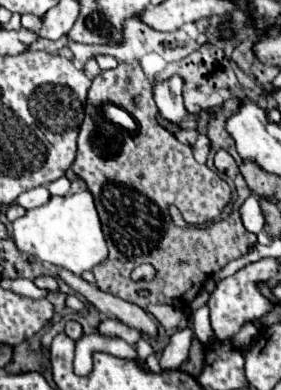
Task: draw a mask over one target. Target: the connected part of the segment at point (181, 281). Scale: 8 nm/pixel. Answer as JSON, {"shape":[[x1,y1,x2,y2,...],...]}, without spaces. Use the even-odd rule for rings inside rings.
{"shape":[[118,64,118,68,96,76,88,92,86,108,86,128,90,130,90,136,80,138,72,170,94,196,110,250,108,262,92,270,98,288,142,308,148,304,168,304,174,308,188,306,188,284,192,302,192,298,196,298,204,282,214,272,224,268,230,260,244,256,250,246,256,244,256,236,244,230,238,212,240,204,250,196,238,164,226,150,216,152,214,166,234,180,238,188,238,202,226,220,206,228,196,228,220,216,222,208,232,198,232,190,206,164,198,164,194,160,190,146,180,144,156,122,158,110,152,96,152,82,144,76,142,68,132,64],[102,104,114,104,128,110,138,126,136,134,106,120,102,114],[170,204,180,208,184,220,192,226,178,228,168,214],[144,262,150,262,158,270,154,282,132,282,132,268],[140,290,150,294,140,296]]}

